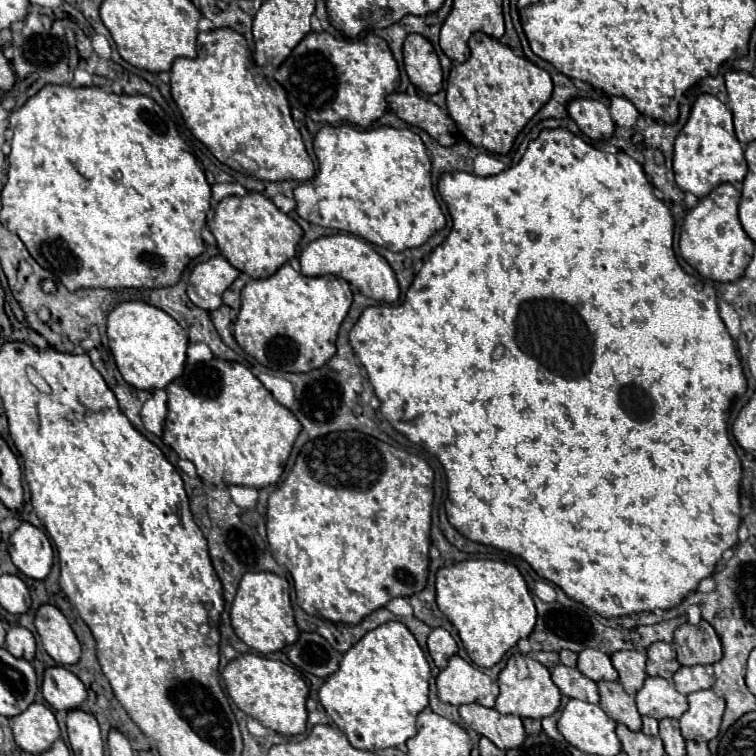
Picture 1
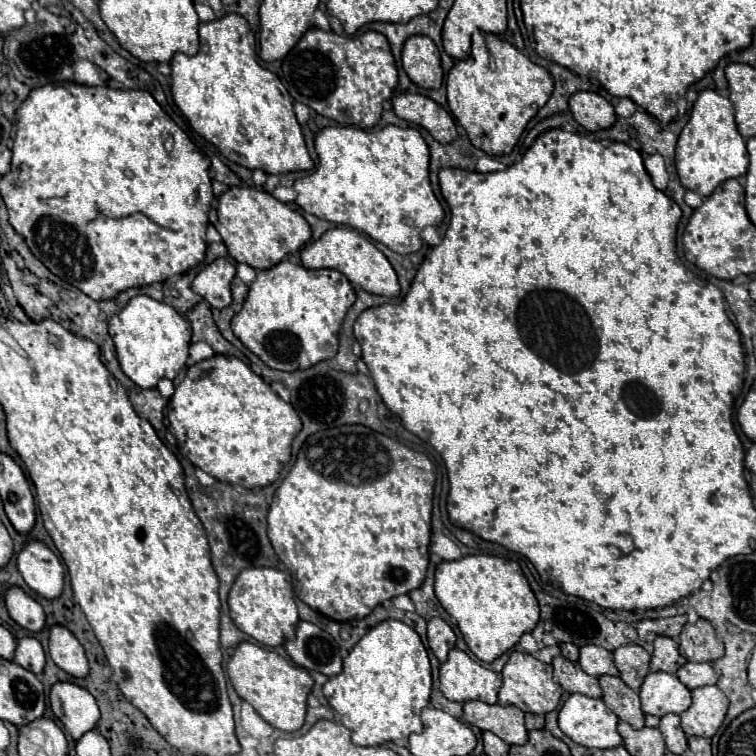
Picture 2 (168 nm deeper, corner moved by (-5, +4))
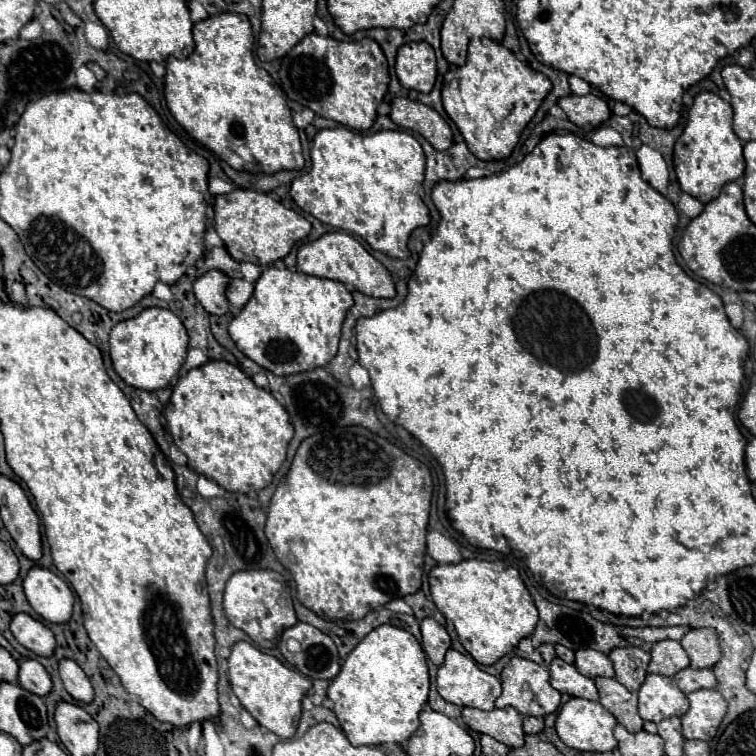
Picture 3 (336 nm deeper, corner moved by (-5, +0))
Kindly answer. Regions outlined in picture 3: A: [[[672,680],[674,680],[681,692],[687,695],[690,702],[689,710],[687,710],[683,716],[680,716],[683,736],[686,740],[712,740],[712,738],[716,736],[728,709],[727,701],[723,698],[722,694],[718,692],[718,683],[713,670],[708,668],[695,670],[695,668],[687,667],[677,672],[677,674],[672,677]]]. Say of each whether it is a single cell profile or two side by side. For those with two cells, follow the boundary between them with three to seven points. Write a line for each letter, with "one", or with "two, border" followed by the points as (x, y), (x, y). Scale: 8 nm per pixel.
A: two, border (716, 688), (697, 689), (687, 695)

